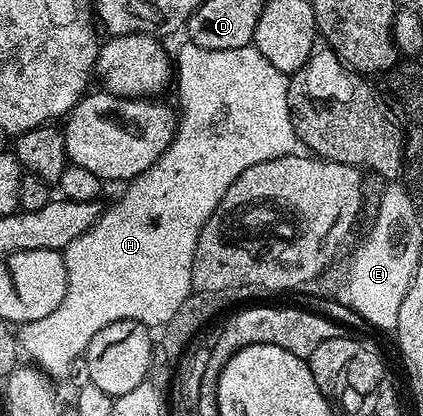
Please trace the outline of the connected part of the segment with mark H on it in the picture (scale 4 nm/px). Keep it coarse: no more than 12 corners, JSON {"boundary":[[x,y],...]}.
{"boundary":[[255,46],[174,52],[154,166],[62,249],[18,344],[67,377],[94,334],[170,321],[238,174],[297,151]]}

